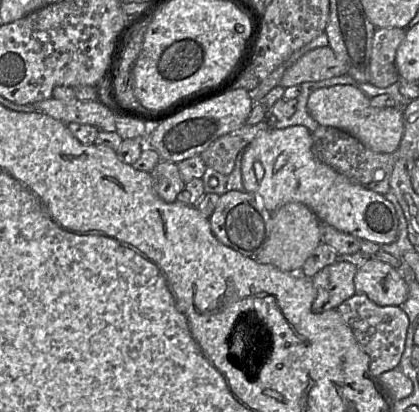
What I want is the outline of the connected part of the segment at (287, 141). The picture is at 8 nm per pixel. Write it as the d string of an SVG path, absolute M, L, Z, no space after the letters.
M304 126L285 129L269 128L260 132L244 149L241 171L246 192L259 196L270 212L275 212L287 203L298 202L307 206L320 222L360 240L371 241L382 246L391 244L397 239L398 220L393 205L384 196L352 182L317 160L312 153L312 133Z

